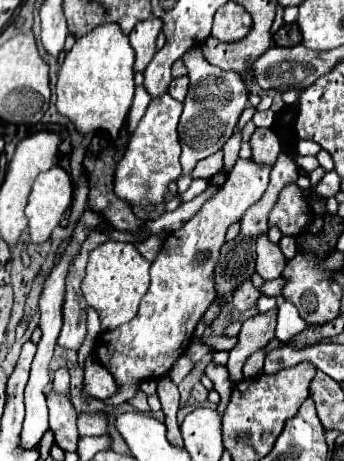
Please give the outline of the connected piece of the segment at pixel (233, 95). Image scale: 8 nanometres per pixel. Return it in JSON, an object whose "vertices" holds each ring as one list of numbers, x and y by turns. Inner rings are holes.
{"vertices":[[192,47,190,51,186,51,182,60,186,63,190,85,188,85,188,95,184,99,184,111,178,123,178,137,182,145,182,157,180,157,180,163,184,167,182,175,190,175,200,159,220,151,222,145,230,139,238,123,238,117,246,109,248,89,238,73,224,71,208,63,200,47]]}

